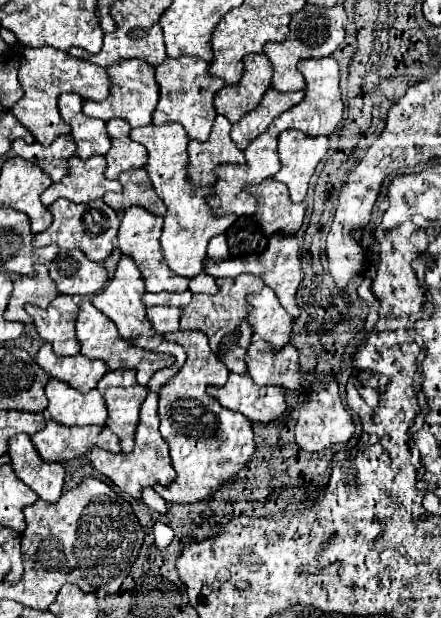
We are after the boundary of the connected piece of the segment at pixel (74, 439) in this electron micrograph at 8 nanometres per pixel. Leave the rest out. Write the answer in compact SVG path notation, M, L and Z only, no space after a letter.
M48 417L48 423L42 431L38 431L36 435L32 435L32 445L36 447L36 451L40 453L40 457L44 461L68 461L68 459L76 459L80 455L84 455L86 451L90 451L92 447L102 447L106 451L112 453L120 453L120 445L118 445L118 437L108 429L108 427L96 427L96 425L88 425L88 427L60 427L60 423L56 423L52 417Z

